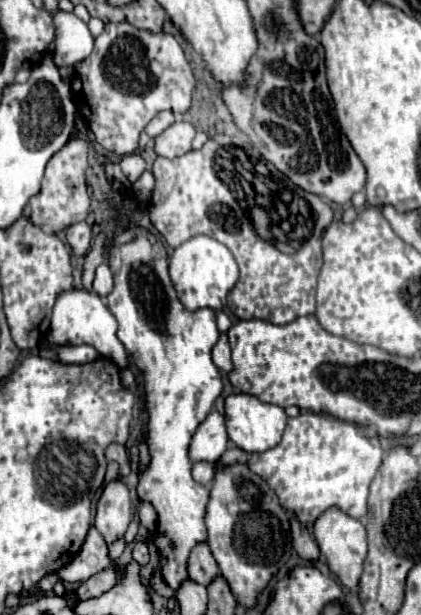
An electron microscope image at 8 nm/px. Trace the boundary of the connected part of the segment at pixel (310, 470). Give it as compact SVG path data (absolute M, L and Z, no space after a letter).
M302 412L288 418L282 442L266 452L252 454L248 468L266 478L286 506L302 524L312 524L330 506L342 508L352 518L366 516L368 488L382 464L382 446L376 434L366 432L358 424L338 420L330 414Z

